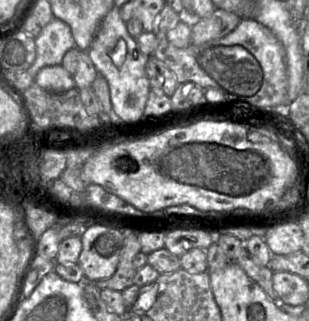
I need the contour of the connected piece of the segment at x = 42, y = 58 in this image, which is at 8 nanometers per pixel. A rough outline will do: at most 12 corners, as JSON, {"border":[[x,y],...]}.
{"border":[[55,17],[34,42],[32,77],[45,66],[61,65],[75,47],[71,28]]}

